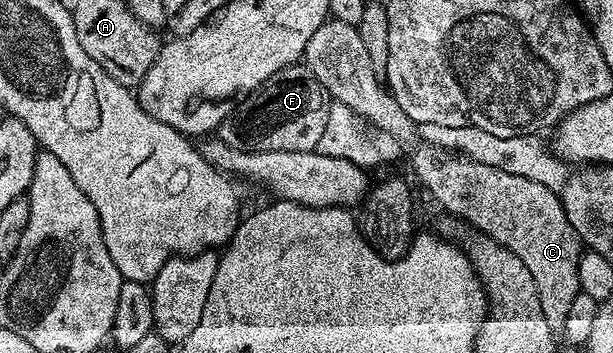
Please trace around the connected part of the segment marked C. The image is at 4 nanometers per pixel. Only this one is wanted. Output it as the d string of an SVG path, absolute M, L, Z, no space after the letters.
M423 142L420 145L411 156L411 168L415 171L416 178L427 187L428 194L444 208L442 211L446 215L456 216L478 235L487 236L493 242L508 248L513 254L517 254L517 258L521 258L521 262L525 262L525 270L533 274L533 282L537 285L541 311L551 323L552 329L562 329L569 314L569 306L573 306L573 298L577 298L580 293L578 272L581 241L565 214L562 199L557 195L556 189L546 188L541 182L533 182L505 170L497 170L497 166L485 166L485 162L469 160L461 154L433 144Z

